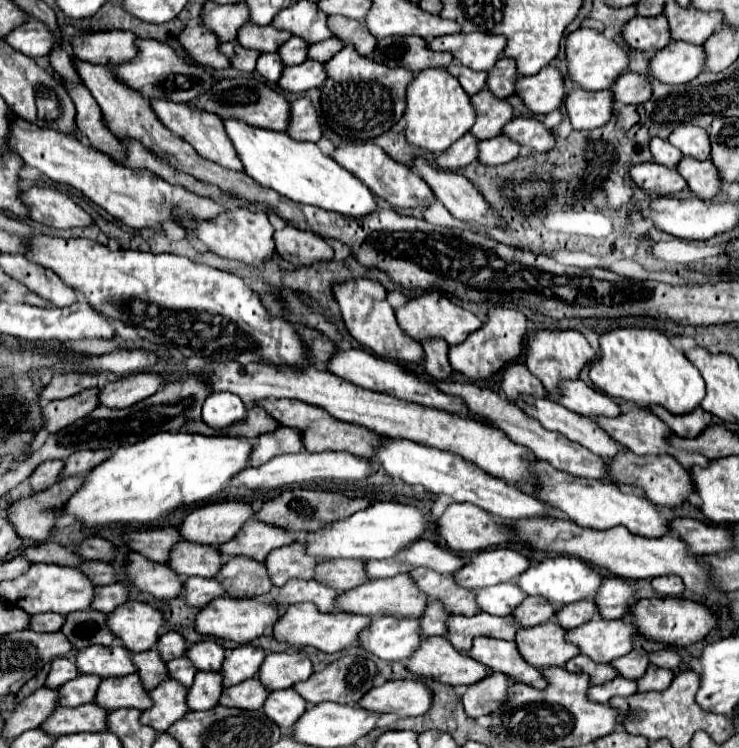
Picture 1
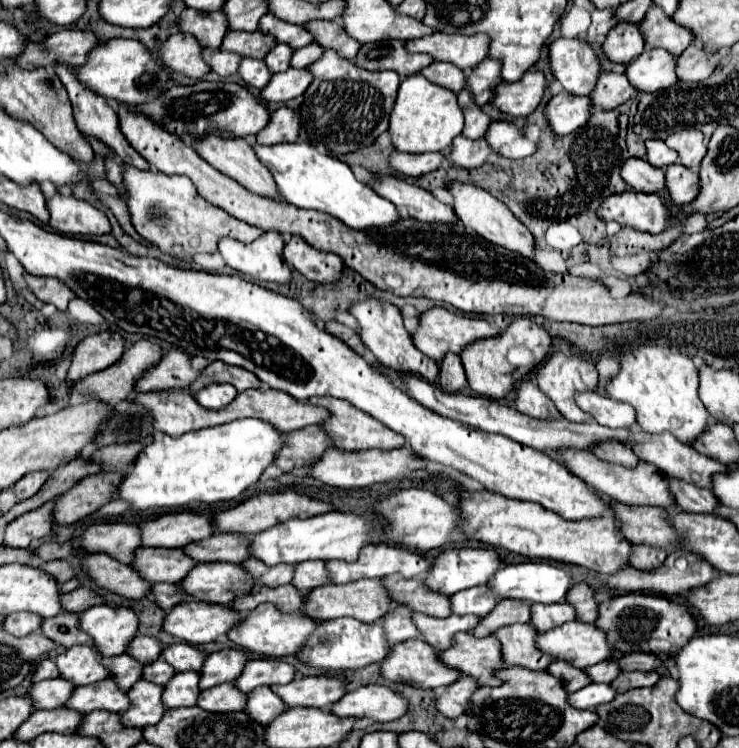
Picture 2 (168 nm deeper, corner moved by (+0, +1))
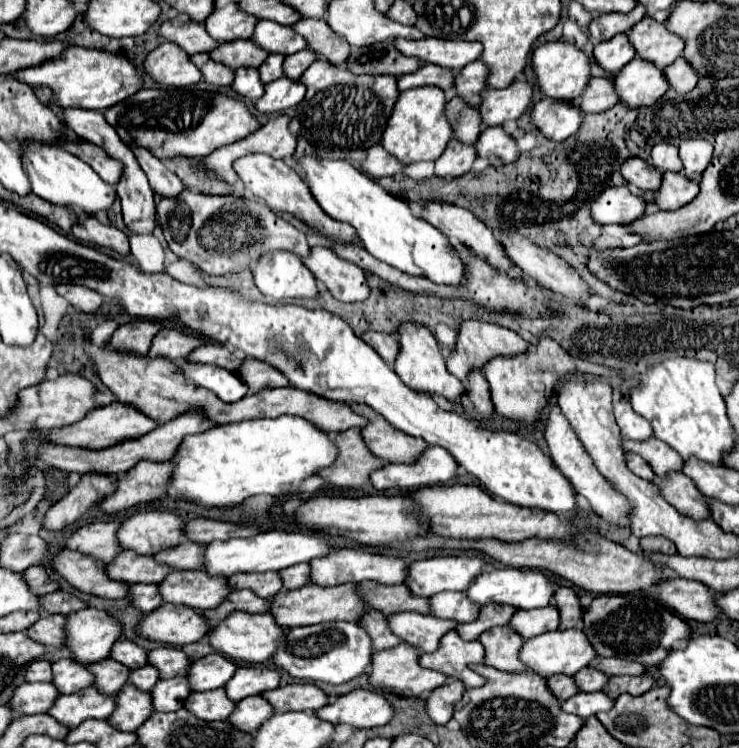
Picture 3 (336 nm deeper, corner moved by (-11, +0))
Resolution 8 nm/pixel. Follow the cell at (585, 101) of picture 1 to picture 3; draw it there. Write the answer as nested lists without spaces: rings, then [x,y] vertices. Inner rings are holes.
[[[543,98],[531,110],[533,124],[551,140],[567,140],[583,124],[583,110],[565,100]]]

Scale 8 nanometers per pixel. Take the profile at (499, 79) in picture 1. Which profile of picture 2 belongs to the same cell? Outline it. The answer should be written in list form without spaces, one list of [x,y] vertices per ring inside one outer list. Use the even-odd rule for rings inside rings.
[[[484,59],[476,69],[468,71],[466,75],[466,89],[472,93],[472,101],[482,107],[490,101],[492,89],[500,83],[500,61],[496,59]]]

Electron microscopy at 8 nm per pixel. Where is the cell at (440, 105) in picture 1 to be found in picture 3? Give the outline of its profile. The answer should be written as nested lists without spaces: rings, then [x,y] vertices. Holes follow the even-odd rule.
[[[421,86],[401,92],[399,102],[391,114],[391,122],[387,122],[387,130],[383,134],[383,148],[399,158],[403,164],[413,164],[419,160],[437,160],[447,144],[453,140],[453,124],[445,114],[447,98],[445,92],[435,86]]]

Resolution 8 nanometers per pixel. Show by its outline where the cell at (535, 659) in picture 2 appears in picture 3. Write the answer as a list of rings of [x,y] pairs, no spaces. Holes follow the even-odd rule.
[[[511,626],[491,628],[487,630],[487,634],[479,636],[479,642],[483,642],[487,650],[489,666],[495,666],[497,670],[507,670],[507,672],[525,672],[527,670],[527,666],[519,658],[523,638],[515,634]]]

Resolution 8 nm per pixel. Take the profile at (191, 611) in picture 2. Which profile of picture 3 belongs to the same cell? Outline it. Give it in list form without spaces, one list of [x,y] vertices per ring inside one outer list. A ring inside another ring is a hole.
[[[163,604],[159,610],[145,616],[139,624],[139,634],[171,646],[183,646],[189,642],[199,642],[211,632],[211,624],[201,612],[189,606]]]

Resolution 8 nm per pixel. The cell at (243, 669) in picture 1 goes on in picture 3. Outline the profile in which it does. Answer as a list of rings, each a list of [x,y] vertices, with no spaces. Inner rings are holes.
[[[209,654],[205,658],[199,658],[193,662],[187,678],[191,682],[191,690],[205,692],[225,686],[231,676],[235,674],[237,664],[231,658],[225,658],[223,654]]]

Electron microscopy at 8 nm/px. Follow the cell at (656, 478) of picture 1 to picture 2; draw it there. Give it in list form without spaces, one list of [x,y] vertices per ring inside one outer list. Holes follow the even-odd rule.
[[[670,479],[670,491],[682,511],[688,513],[714,513],[718,507],[716,495],[710,489],[700,489],[680,479]]]

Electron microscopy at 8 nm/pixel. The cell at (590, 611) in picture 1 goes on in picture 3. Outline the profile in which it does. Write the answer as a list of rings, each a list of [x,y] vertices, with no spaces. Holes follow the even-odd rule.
[[[557,606],[533,608],[533,610],[517,610],[511,618],[511,626],[525,638],[535,638],[549,630],[559,630],[559,610]]]

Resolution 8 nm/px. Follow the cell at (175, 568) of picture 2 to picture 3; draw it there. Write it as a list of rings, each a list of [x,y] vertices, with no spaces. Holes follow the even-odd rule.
[[[123,550],[115,562],[105,566],[107,574],[127,584],[159,584],[171,572],[171,566],[157,562],[153,556],[137,554],[135,550]]]

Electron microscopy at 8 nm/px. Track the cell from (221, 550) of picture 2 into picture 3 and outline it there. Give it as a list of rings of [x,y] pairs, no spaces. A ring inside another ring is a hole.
[[[183,540],[179,546],[173,546],[171,550],[163,550],[155,554],[159,562],[169,564],[171,568],[181,568],[181,570],[195,570],[205,564],[205,544]]]

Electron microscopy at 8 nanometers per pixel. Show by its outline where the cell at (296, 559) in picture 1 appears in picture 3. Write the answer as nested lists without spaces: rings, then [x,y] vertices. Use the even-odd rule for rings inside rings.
[[[239,572],[229,578],[229,584],[235,590],[241,590],[241,588],[255,590],[255,594],[261,594],[261,598],[273,598],[275,594],[279,594],[283,590],[283,580],[281,580],[279,572],[271,572],[271,574]]]

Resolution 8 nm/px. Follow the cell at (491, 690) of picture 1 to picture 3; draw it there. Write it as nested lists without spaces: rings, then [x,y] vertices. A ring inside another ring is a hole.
[[[447,680],[441,688],[435,688],[425,700],[431,720],[437,724],[447,724],[455,712],[455,704],[463,698],[465,690],[467,686],[461,680]]]

